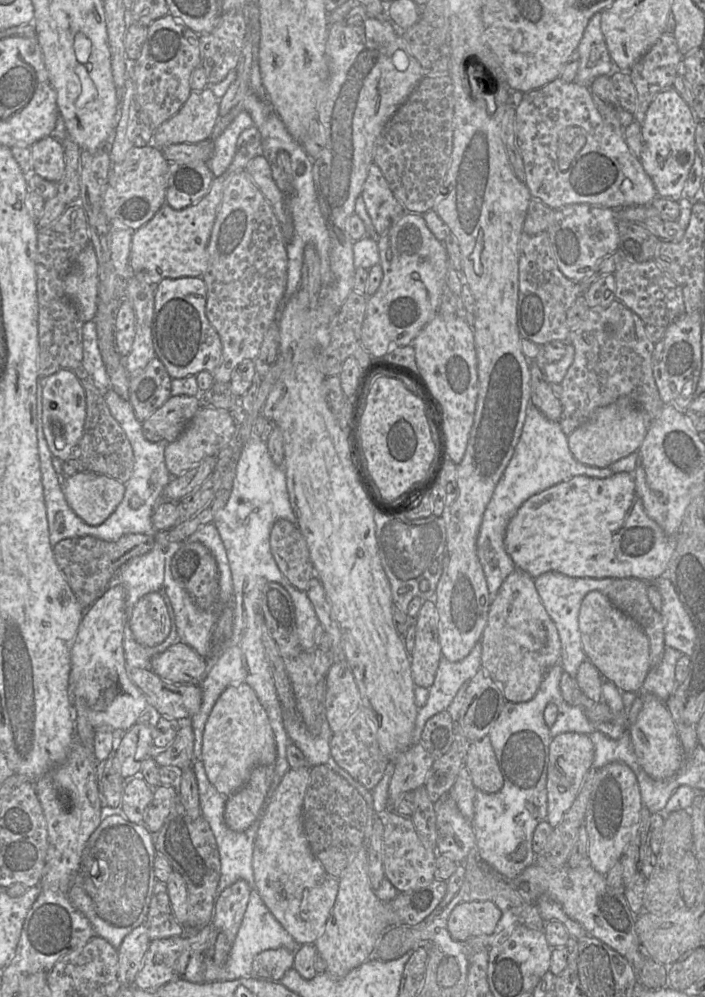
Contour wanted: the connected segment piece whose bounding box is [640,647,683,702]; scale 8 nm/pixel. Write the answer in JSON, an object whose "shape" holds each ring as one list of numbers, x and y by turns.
{"shape":[[666,647,661,662,647,673,641,694,653,694,662,702,667,701,678,684,675,680,675,665,682,655,678,650]]}

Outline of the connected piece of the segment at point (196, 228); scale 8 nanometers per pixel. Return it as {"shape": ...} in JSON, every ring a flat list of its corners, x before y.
{"shape":[[255,127,243,131,236,143,236,151,231,164,223,174,215,177,209,191,197,203,186,208,176,210,165,203,146,224,134,230,130,248,130,265,135,275,143,277,152,284,158,284,165,278,177,279,182,277,203,277,209,260,208,244,211,232,219,211,223,193,230,179,241,171,245,171,247,164,260,153,261,133]]}

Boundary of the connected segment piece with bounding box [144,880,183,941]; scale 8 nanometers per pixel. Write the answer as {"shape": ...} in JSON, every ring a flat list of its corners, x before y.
{"shape":[[156,880,144,924,150,941,181,936,183,925,178,923,174,916,166,883]]}

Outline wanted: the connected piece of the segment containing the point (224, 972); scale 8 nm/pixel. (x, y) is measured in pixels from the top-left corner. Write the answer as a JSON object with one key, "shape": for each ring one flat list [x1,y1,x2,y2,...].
{"shape":[[252,888,247,907,229,953,227,962,219,972,219,981,229,981,251,977,252,962,255,956,265,950,280,947,295,951,298,945,293,937,282,927,261,899,258,891]]}

